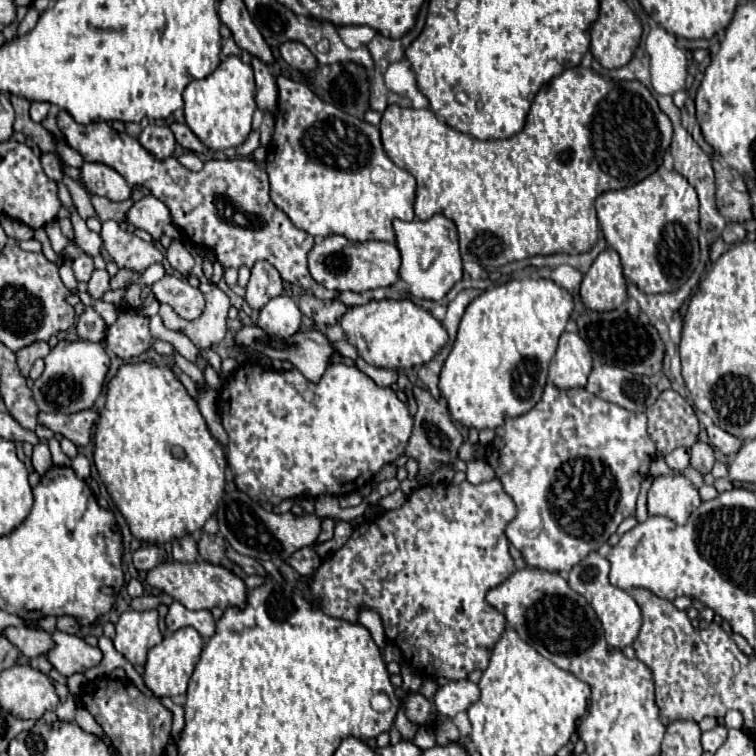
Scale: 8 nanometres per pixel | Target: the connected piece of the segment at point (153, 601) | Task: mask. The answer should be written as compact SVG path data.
M159 594L159 596L139 596L139 598L133 598L131 600L131 608L133 610L151 610L151 608L157 608L159 604L171 604L173 598L167 596L167 594Z

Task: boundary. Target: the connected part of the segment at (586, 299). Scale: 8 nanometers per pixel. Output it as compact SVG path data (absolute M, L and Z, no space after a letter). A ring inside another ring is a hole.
M613 248L603 250L583 276L581 302L589 310L607 312L619 308L627 300L627 282L621 272L619 254Z

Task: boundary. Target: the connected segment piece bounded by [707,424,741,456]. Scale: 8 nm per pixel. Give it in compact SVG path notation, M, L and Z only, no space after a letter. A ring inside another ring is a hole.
M713 424L707 426L707 436L709 436L709 444L711 444L713 448L721 450L725 456L733 456L733 454L737 454L739 448L741 448L741 440L737 440L735 436L723 432L721 428L717 428L717 426L713 426Z

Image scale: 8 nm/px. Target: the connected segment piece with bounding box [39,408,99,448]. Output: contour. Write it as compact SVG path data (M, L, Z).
M89 408L77 414L39 414L39 424L51 428L57 434L69 438L77 448L87 446L91 440L91 428L99 420L97 408Z

